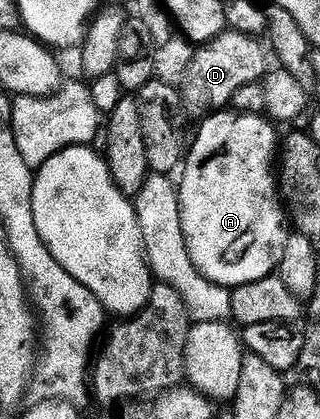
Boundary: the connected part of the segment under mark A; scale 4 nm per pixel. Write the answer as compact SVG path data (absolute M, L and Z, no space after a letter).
M229 108L208 115L202 122L205 123L198 128L197 139L194 142L192 139L191 145L187 150L187 157L183 163L183 169L179 174L181 226L183 236L186 238L187 252L190 253L190 263L198 269L198 272L207 281L228 288L251 284L255 280L268 278L280 267L281 261L283 260L283 248L287 248L287 240L291 233L290 227L287 225L287 211L279 193L279 178L275 173L275 159L279 154L278 127L265 116L259 114L238 114Z

